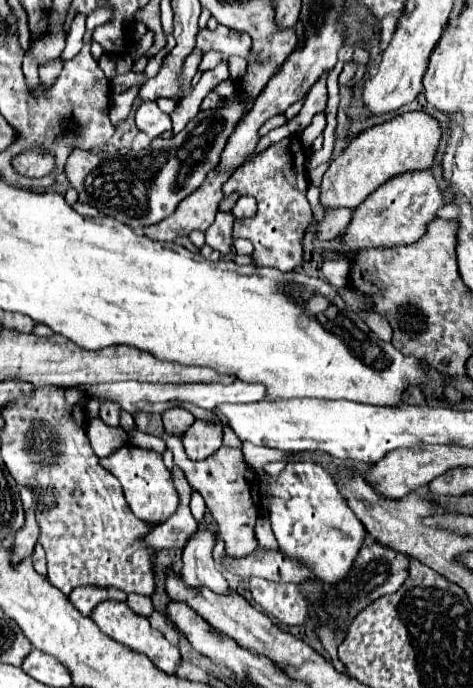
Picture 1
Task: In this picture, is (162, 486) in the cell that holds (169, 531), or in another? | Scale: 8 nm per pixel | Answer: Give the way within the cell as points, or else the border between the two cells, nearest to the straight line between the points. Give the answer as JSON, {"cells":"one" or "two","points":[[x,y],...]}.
{"cells":"two","points":[[155,524],[164,523],[164,520],[170,519],[175,514],[179,504],[179,494],[171,479],[170,468]]}

